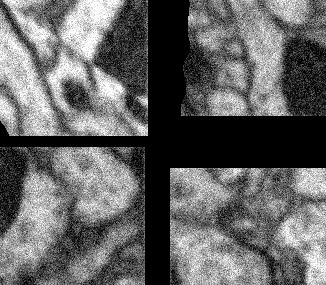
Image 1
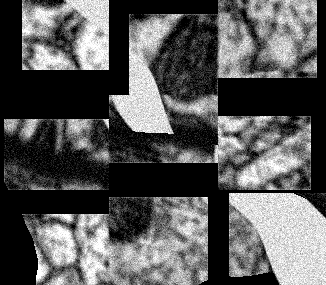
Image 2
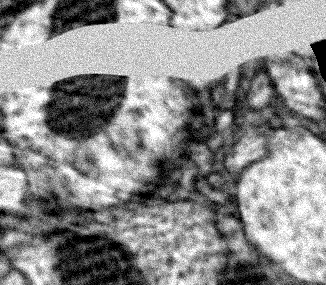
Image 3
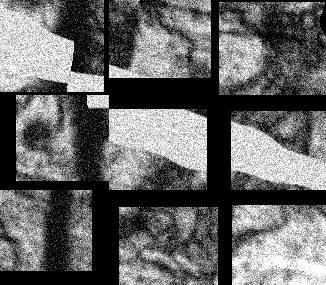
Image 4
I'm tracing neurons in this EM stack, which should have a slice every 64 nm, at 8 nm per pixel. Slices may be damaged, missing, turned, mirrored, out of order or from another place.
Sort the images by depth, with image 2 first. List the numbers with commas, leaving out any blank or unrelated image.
2, 1, 4, 3

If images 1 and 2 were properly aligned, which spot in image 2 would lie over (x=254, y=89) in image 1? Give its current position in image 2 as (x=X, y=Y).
(x=82, y=221)

